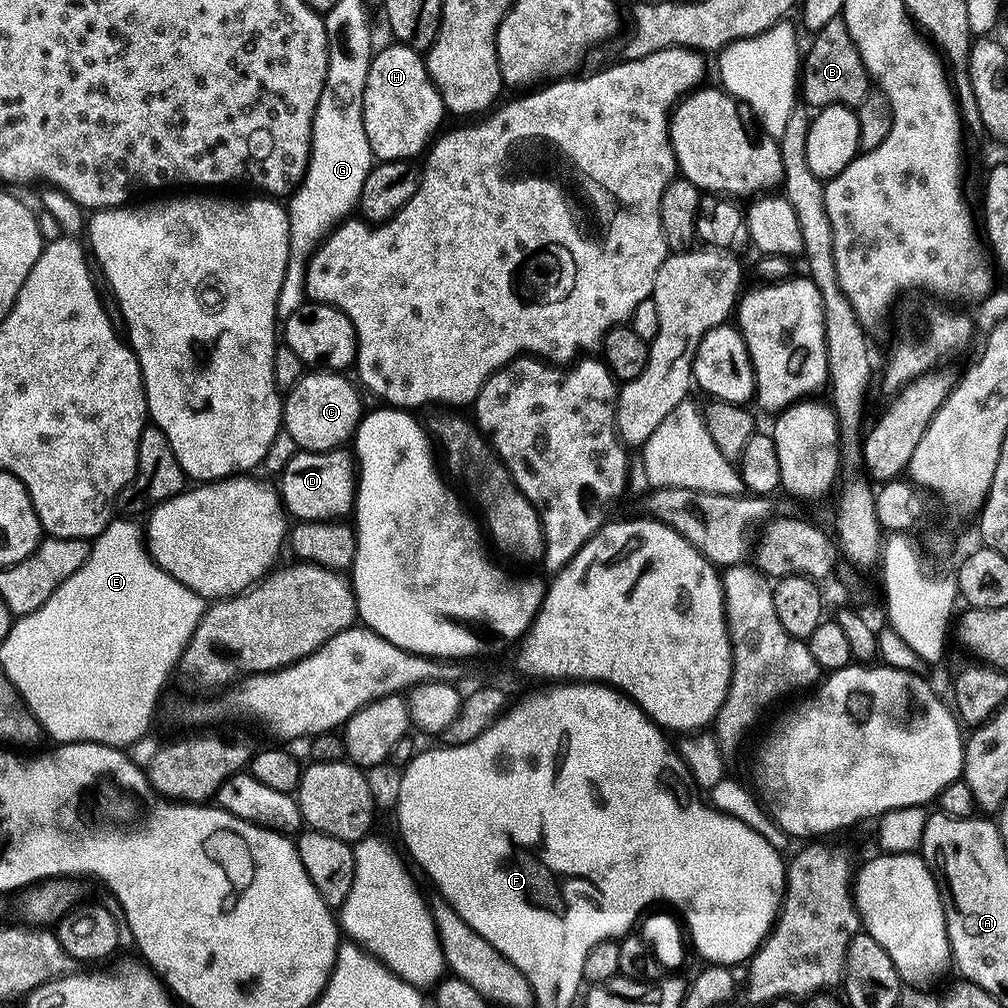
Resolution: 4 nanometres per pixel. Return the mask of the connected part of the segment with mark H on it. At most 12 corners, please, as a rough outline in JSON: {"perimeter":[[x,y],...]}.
{"perimeter":[[372,57],[364,126],[379,163],[429,149],[448,111],[425,57]]}

